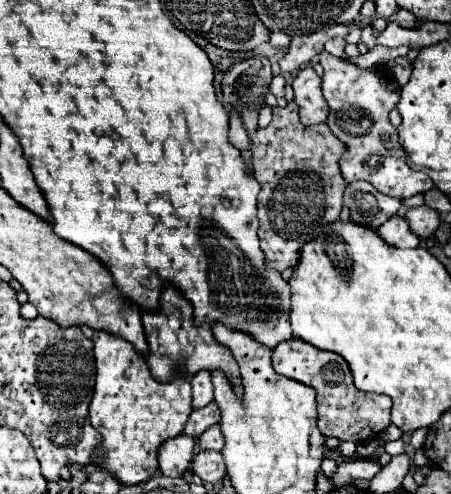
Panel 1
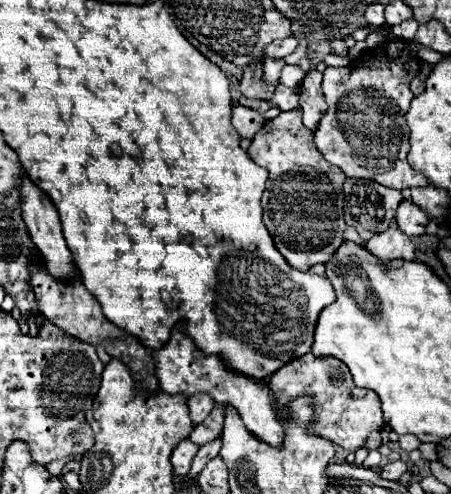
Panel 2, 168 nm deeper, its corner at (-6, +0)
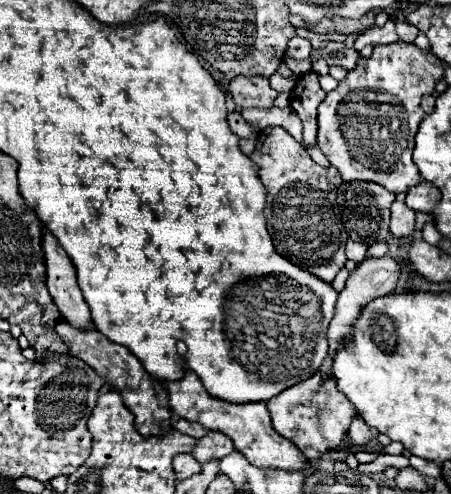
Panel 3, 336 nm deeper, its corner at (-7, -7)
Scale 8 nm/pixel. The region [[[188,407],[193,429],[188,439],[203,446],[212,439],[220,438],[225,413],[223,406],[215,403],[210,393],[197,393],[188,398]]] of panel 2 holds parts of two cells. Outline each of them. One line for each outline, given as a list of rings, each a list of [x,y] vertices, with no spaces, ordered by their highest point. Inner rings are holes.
[[[197,393],[188,398],[188,407],[191,421],[193,424],[199,424],[208,417],[211,410],[215,407],[215,401],[210,393]]]
[[[215,404],[211,413],[199,424],[194,424],[188,439],[196,445],[203,446],[212,439],[220,438],[224,424],[225,413],[223,406]]]

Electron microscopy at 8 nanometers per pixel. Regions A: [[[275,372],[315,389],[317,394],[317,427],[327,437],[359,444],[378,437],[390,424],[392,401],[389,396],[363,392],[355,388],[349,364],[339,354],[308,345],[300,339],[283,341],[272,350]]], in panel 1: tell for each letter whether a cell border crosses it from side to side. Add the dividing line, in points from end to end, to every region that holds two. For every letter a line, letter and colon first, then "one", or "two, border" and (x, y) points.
A: one

